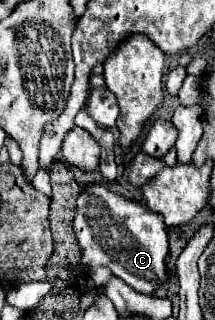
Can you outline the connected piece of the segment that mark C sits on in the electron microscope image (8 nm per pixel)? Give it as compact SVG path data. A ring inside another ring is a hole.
M89 186L77 198L77 214L73 220L79 246L83 248L81 268L107 266L123 278L133 290L155 296L157 288L169 282L165 258L169 254L167 226L159 214L149 212L143 204L129 202L123 196L109 192L107 186Z

